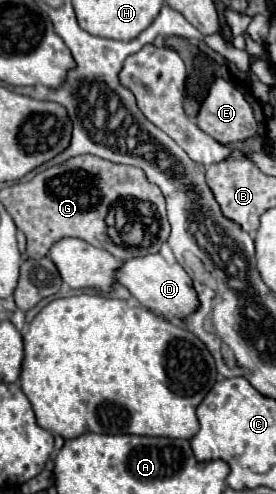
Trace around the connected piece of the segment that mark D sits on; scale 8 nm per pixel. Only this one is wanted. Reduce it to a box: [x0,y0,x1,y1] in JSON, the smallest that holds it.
[115,247,199,320]

